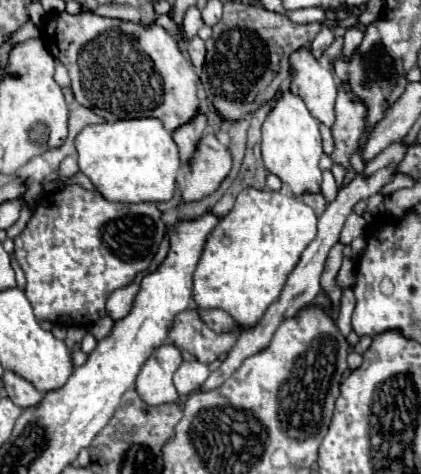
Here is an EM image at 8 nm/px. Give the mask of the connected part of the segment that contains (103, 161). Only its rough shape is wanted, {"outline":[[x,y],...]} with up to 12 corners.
{"outline":[[156,118],[90,124],[78,166],[108,202],[168,202],[180,168]]}

